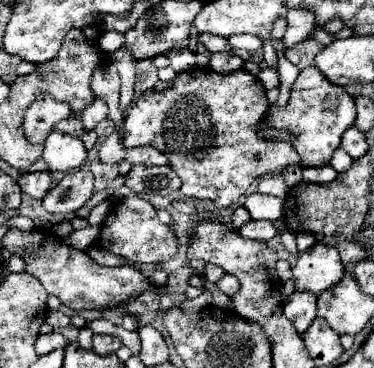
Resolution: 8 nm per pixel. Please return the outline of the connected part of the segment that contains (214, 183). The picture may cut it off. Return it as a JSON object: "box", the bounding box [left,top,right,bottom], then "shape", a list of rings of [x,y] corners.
{"box":[123,68,299,206],"shape":[[[193,68],[193,70],[185,70],[181,74],[175,76],[173,80],[173,86],[165,88],[165,90],[147,90],[143,92],[135,106],[129,110],[129,116],[125,118],[125,136],[123,136],[123,142],[125,142],[125,148],[135,148],[135,146],[153,146],[157,148],[159,152],[167,152],[167,158],[169,158],[169,164],[171,168],[177,172],[179,178],[183,178],[183,186],[179,188],[183,196],[189,196],[189,198],[205,198],[205,200],[213,200],[217,202],[219,206],[231,206],[231,204],[237,204],[239,198],[247,192],[247,188],[251,186],[251,182],[263,174],[269,174],[269,172],[275,172],[275,170],[281,170],[285,166],[291,166],[291,164],[299,164],[299,156],[295,154],[295,150],[289,146],[289,144],[267,144],[263,138],[257,138],[255,136],[255,126],[265,118],[267,114],[267,100],[265,100],[265,88],[261,84],[259,78],[251,76],[247,70],[235,70],[231,74],[219,74],[219,72],[213,72],[211,68],[203,70],[203,68]]]}

